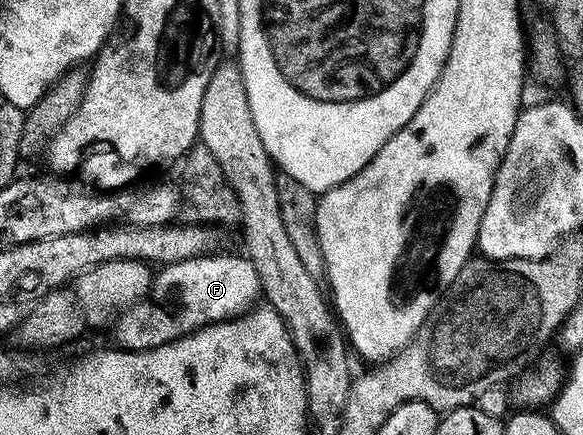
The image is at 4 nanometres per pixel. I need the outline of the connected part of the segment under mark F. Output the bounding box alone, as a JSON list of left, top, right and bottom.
[110,253,262,351]

